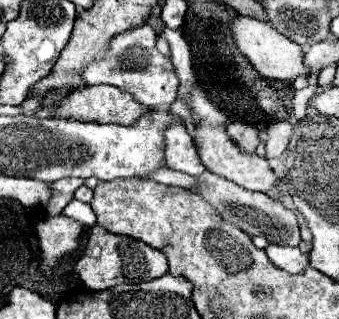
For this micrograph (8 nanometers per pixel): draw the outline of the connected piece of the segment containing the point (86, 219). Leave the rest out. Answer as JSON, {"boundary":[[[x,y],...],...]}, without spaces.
{"boundary":[[[77,200],[71,201],[64,208],[63,214],[74,220],[78,220],[85,227],[92,227],[96,224],[96,215],[94,214],[90,204]]]}

